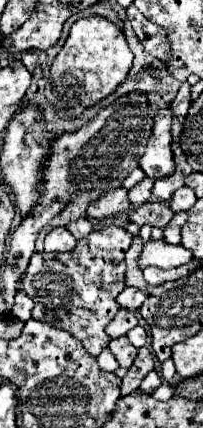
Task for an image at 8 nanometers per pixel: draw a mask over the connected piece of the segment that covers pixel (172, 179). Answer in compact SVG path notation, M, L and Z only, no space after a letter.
M175 171L173 175L155 181L155 185L153 185L153 195L155 195L161 203L169 203L171 197L173 197L173 193L175 193L181 185L183 185L183 173L181 173L181 171Z

